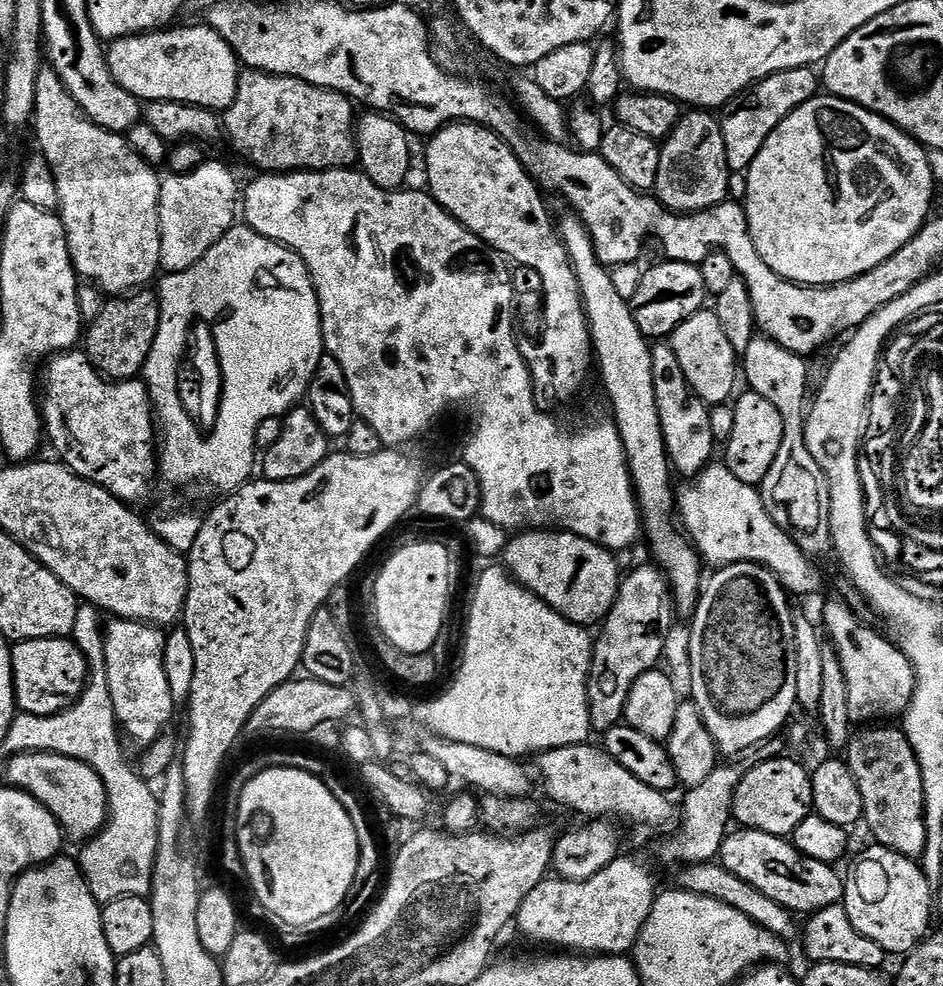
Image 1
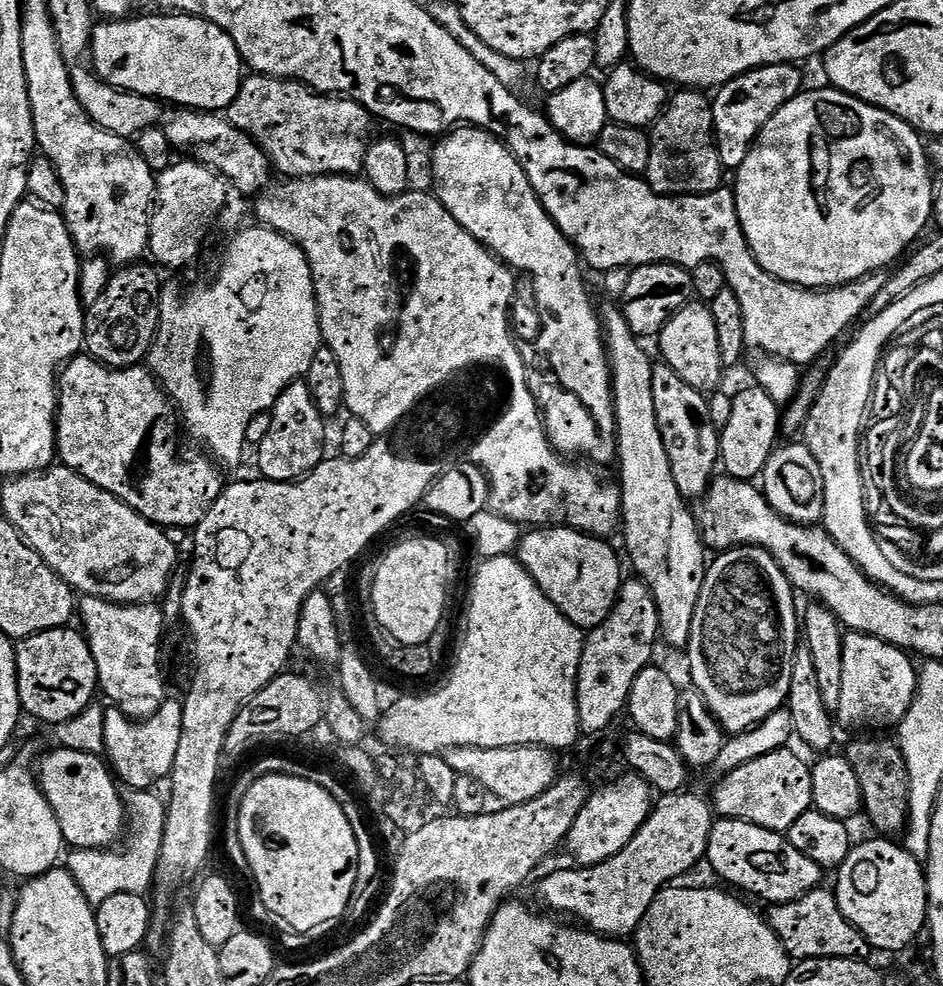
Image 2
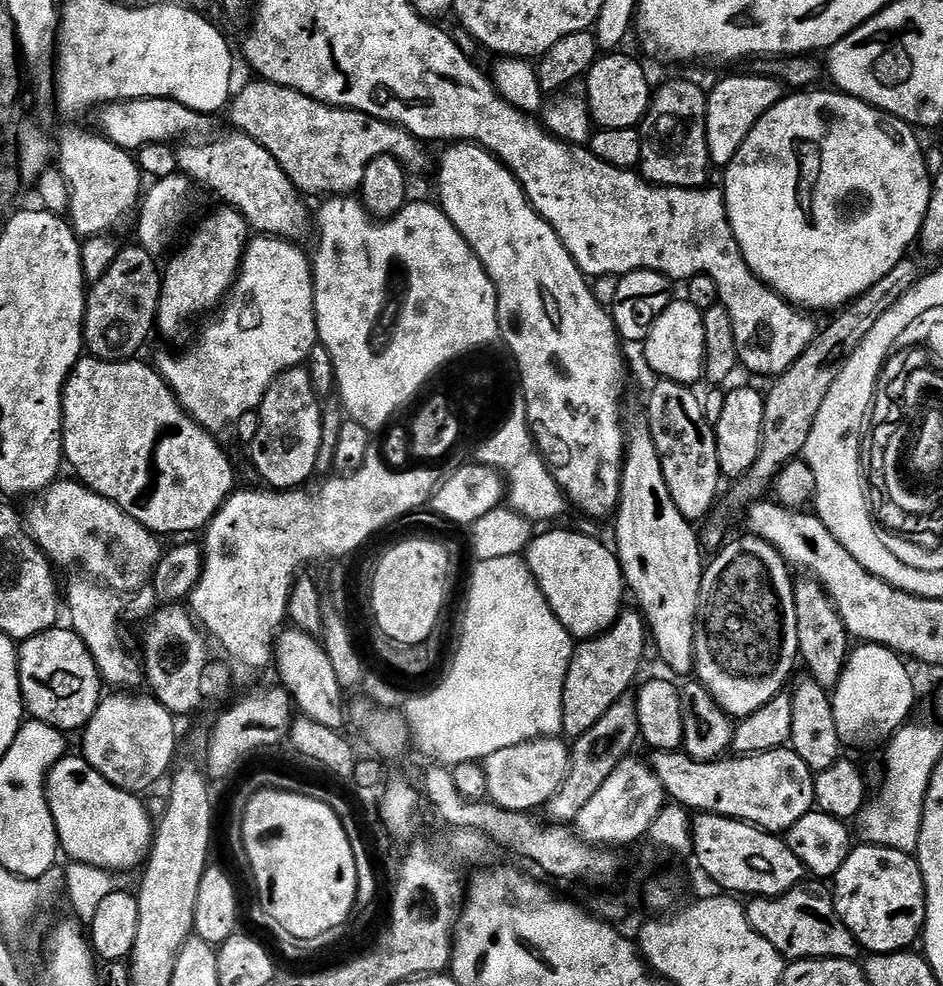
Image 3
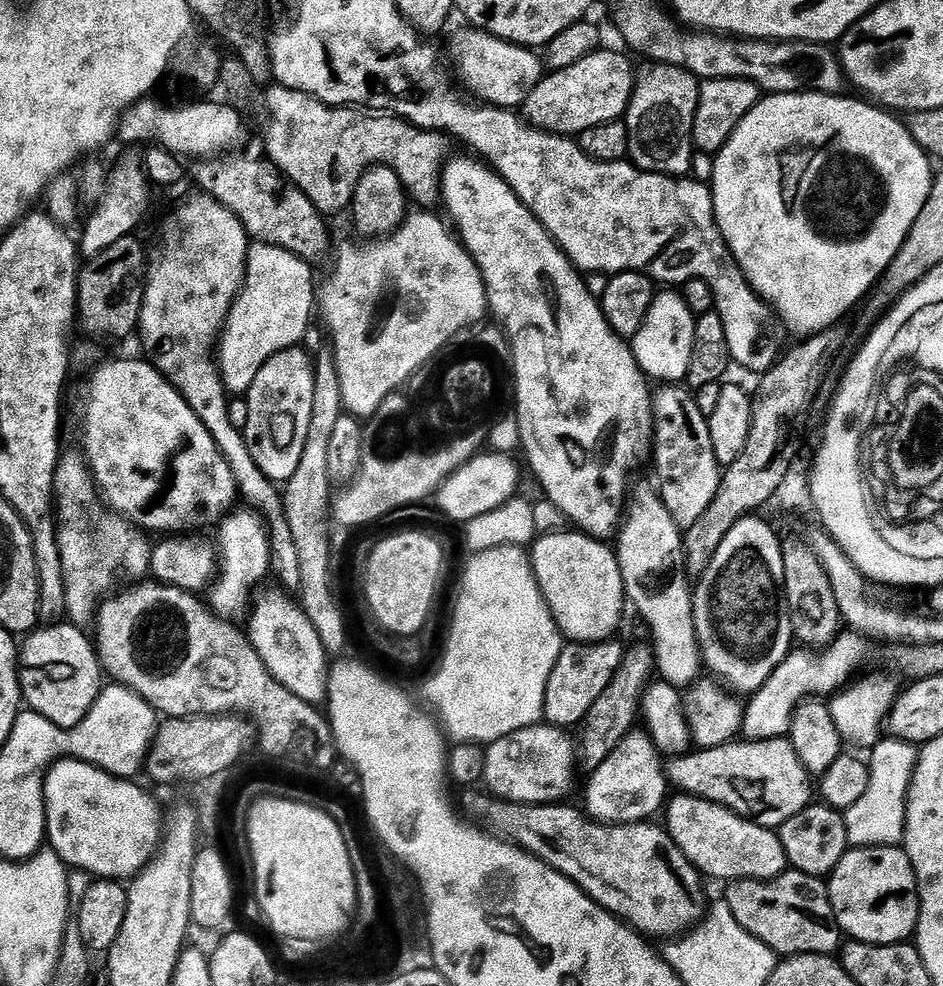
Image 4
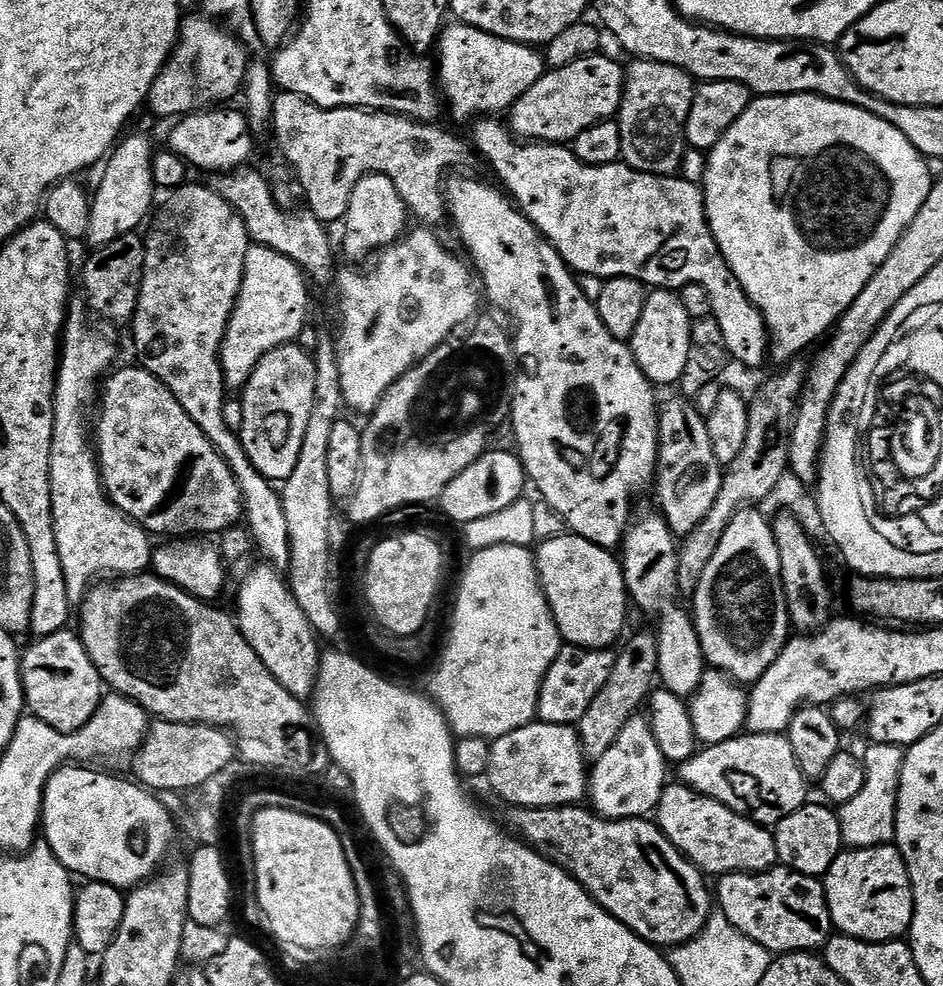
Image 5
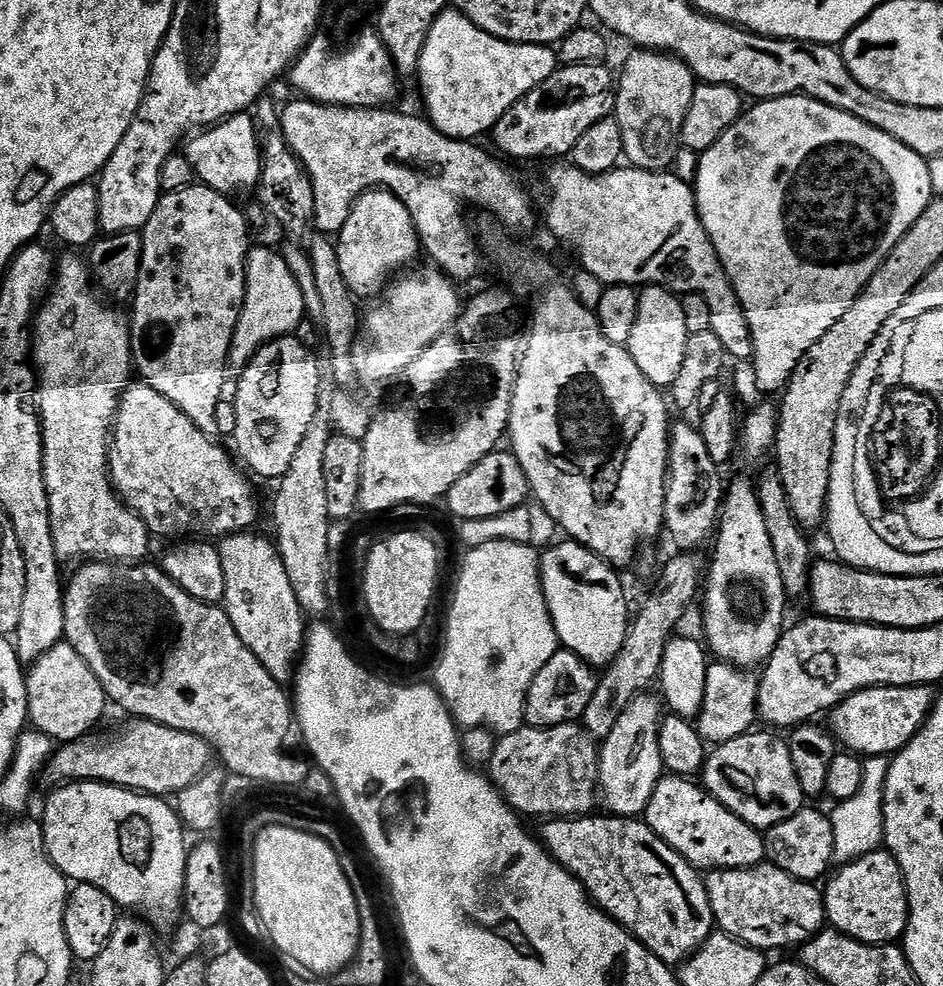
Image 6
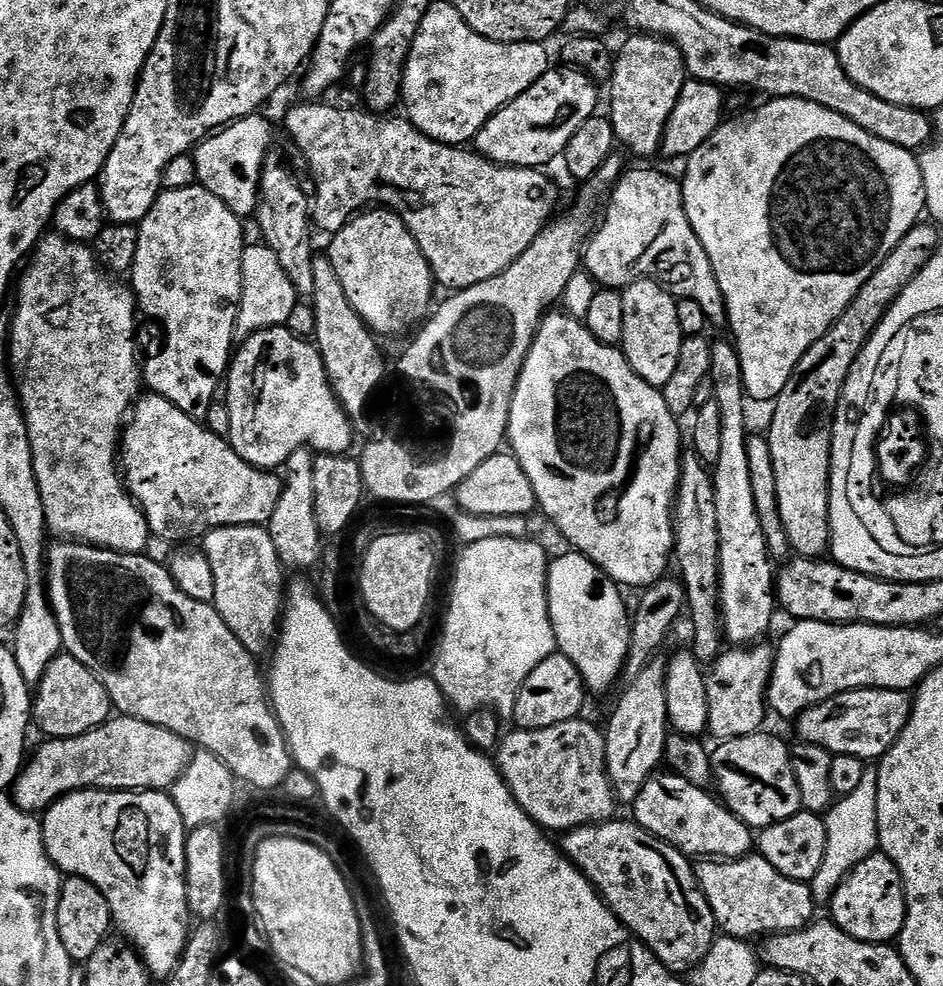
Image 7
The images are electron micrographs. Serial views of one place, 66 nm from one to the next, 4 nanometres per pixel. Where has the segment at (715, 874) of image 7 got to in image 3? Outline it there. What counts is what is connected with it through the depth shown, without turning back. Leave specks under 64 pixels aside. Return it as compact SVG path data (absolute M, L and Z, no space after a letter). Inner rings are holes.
M791 888L781 896L757 896L746 904L748 921L782 953L785 961L797 960L856 960L861 955L860 943L838 918L833 897L816 888Z

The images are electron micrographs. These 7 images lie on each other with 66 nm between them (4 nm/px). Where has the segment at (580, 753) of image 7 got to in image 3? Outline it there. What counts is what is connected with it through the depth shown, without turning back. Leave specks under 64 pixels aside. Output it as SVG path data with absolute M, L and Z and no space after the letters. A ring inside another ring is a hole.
M560 738L527 740L518 746L506 746L498 754L490 754L482 762L486 770L488 800L511 812L535 813L543 809L558 794L572 765L569 745ZM540 808L540 809L536 809Z

